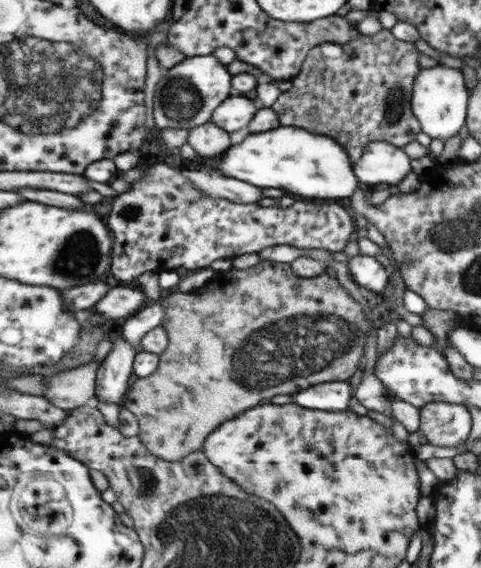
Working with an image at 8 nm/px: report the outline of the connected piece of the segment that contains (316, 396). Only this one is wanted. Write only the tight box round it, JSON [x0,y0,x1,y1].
[291,380,353,411]

